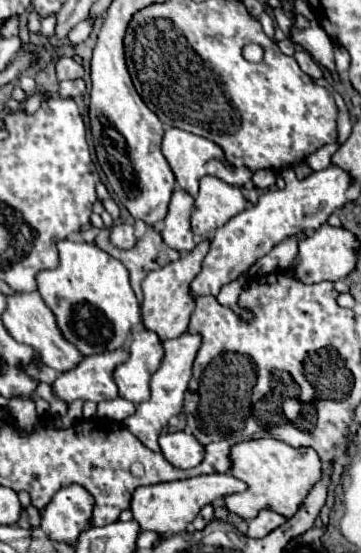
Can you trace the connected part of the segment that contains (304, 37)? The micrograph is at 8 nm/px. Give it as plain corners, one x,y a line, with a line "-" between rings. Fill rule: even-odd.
311,23
309,29
291,29
291,39
301,45
307,53
311,53
311,57
317,61
317,65
325,67
333,81
339,81
339,73
335,67
335,57
333,57
333,41
329,39
329,35
323,31
323,27
319,27
319,23

